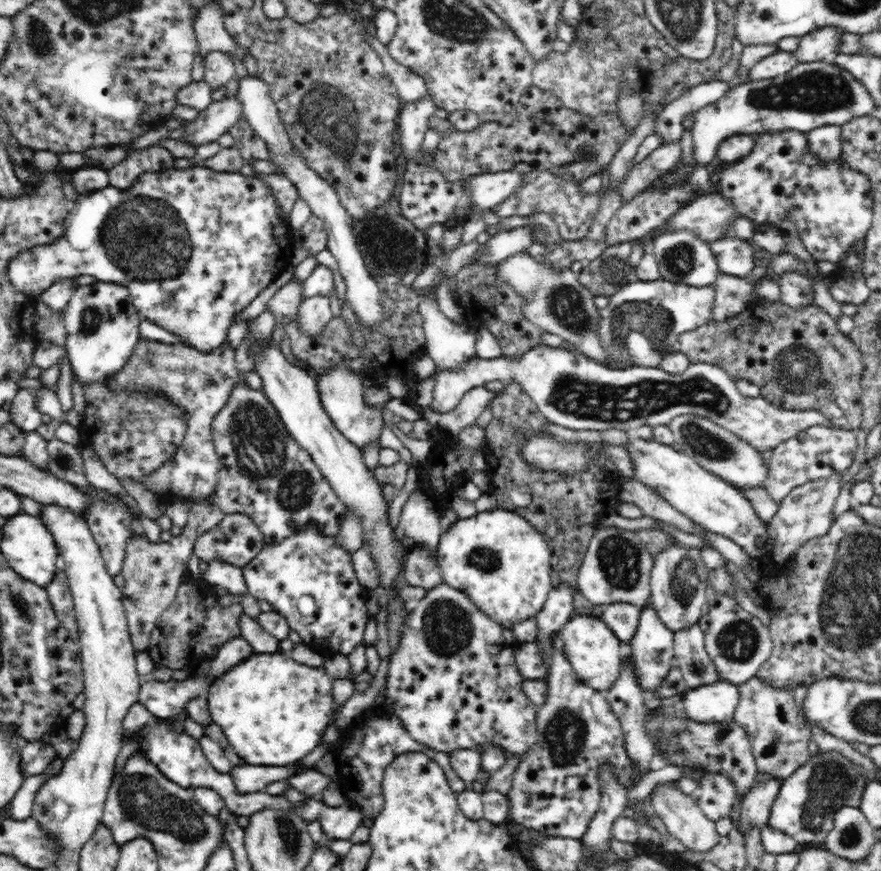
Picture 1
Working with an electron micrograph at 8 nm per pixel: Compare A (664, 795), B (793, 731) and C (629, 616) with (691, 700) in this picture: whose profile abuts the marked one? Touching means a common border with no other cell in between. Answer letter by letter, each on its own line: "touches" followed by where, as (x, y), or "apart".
A: apart
B: touches (737, 701)
C: apart

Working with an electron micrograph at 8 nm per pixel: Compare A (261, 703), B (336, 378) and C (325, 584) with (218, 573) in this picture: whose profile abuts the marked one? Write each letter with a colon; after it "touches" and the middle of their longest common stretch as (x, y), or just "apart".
A: apart
B: apart
C: touches (245, 581)

